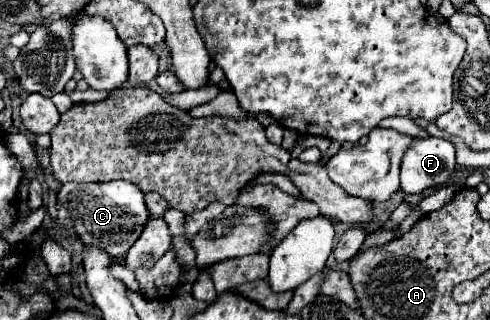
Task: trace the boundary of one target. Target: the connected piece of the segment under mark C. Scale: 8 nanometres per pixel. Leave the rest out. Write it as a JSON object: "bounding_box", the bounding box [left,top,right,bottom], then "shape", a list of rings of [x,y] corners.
{"bounding_box":[48,181,150,259],"shape":[[[104,181],[104,183],[48,183],[58,193],[60,205],[70,213],[76,235],[84,245],[96,245],[120,259],[136,243],[142,229],[146,227],[150,213],[144,201],[144,193],[126,181]]]}

